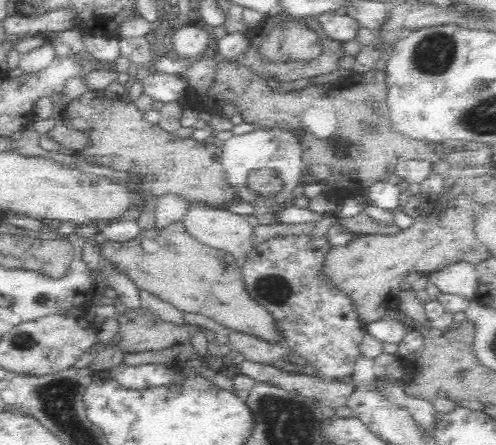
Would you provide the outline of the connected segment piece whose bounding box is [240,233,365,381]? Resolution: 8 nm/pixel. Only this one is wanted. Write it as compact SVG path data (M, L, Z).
M326 233L278 234L246 252L245 263L240 269L250 296L265 306L276 317L278 325L286 330L289 339L287 347L308 360L319 375L343 381L352 375L358 358L363 356L360 344L365 326L358 319L354 299L338 283L334 283L332 275L326 271L328 252L332 247Z

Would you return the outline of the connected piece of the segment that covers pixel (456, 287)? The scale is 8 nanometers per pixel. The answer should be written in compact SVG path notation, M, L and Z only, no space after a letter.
M458 262L440 272L428 273L427 279L436 284L438 290L473 298L477 287L475 265Z

